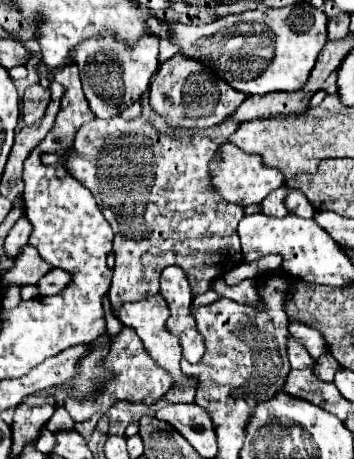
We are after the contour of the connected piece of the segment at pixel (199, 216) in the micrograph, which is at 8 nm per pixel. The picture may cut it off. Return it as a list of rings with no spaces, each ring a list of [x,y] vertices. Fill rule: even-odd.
[[[112,117],[106,121],[92,119],[90,123],[84,123],[74,135],[72,147],[64,155],[58,155],[58,163],[66,165],[66,171],[76,181],[86,185],[86,189],[90,189],[102,215],[114,231],[116,265],[110,287],[110,303],[114,307],[158,293],[159,280],[145,282],[142,280],[142,273],[158,279],[160,265],[174,265],[174,255],[182,255],[182,269],[188,275],[194,295],[208,291],[214,277],[222,277],[226,271],[242,263],[240,241],[236,239],[236,225],[238,219],[244,217],[244,207],[222,201],[222,197],[218,197],[214,189],[210,189],[210,161],[218,155],[218,149],[220,145],[208,135],[164,135],[158,133],[154,125],[144,117],[136,117],[132,121]],[[160,215],[170,215],[170,219],[160,223]]]

